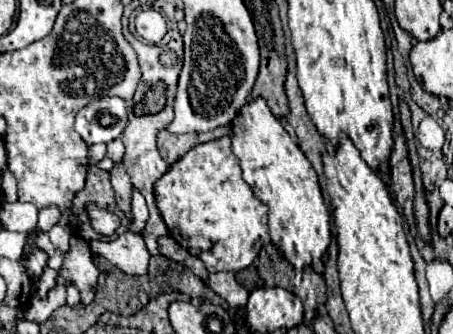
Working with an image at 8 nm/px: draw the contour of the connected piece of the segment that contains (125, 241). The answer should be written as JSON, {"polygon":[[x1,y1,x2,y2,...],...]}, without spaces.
{"polygon":[[126,231,116,241,90,241,90,249,128,275,146,275,150,253,142,235]]}

